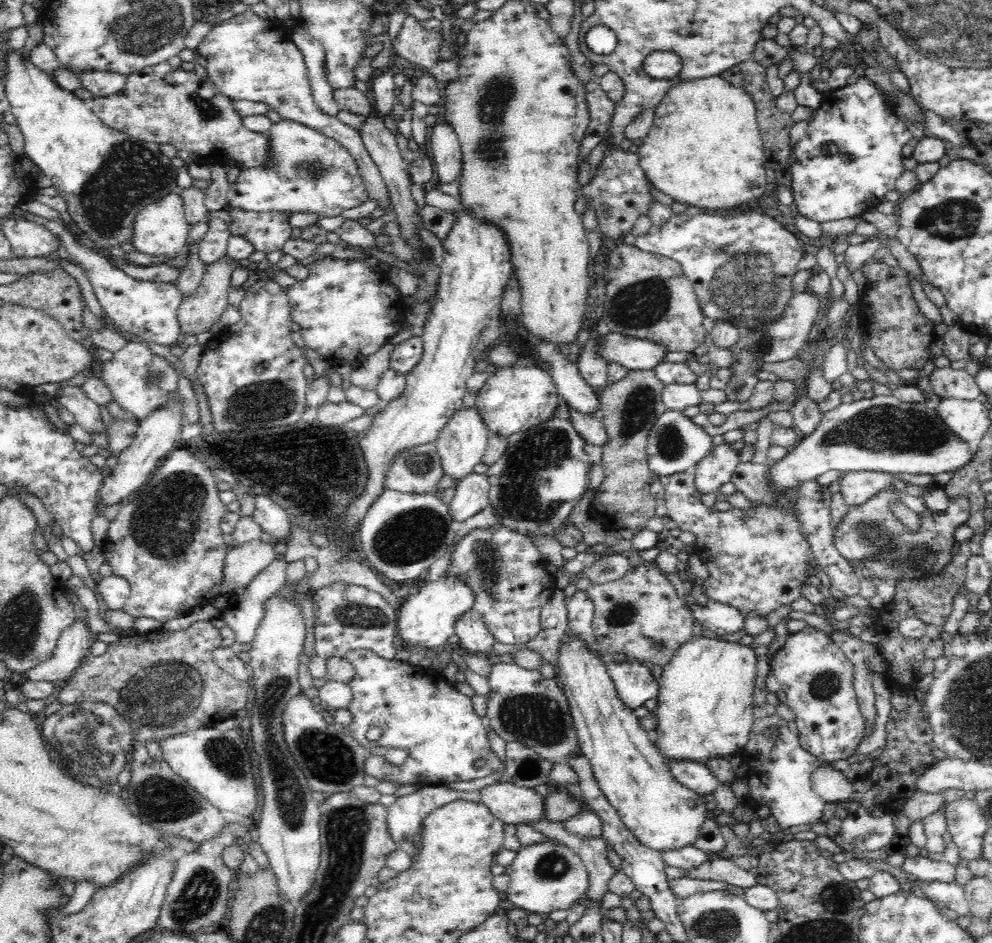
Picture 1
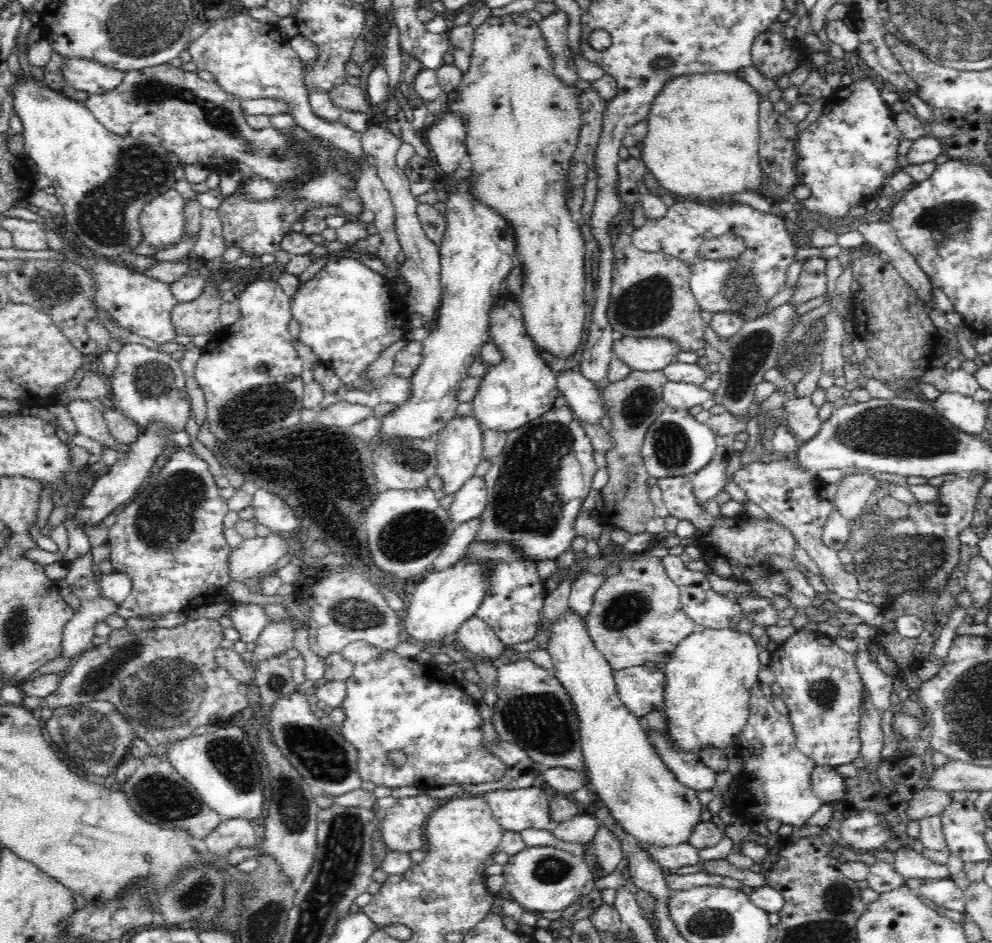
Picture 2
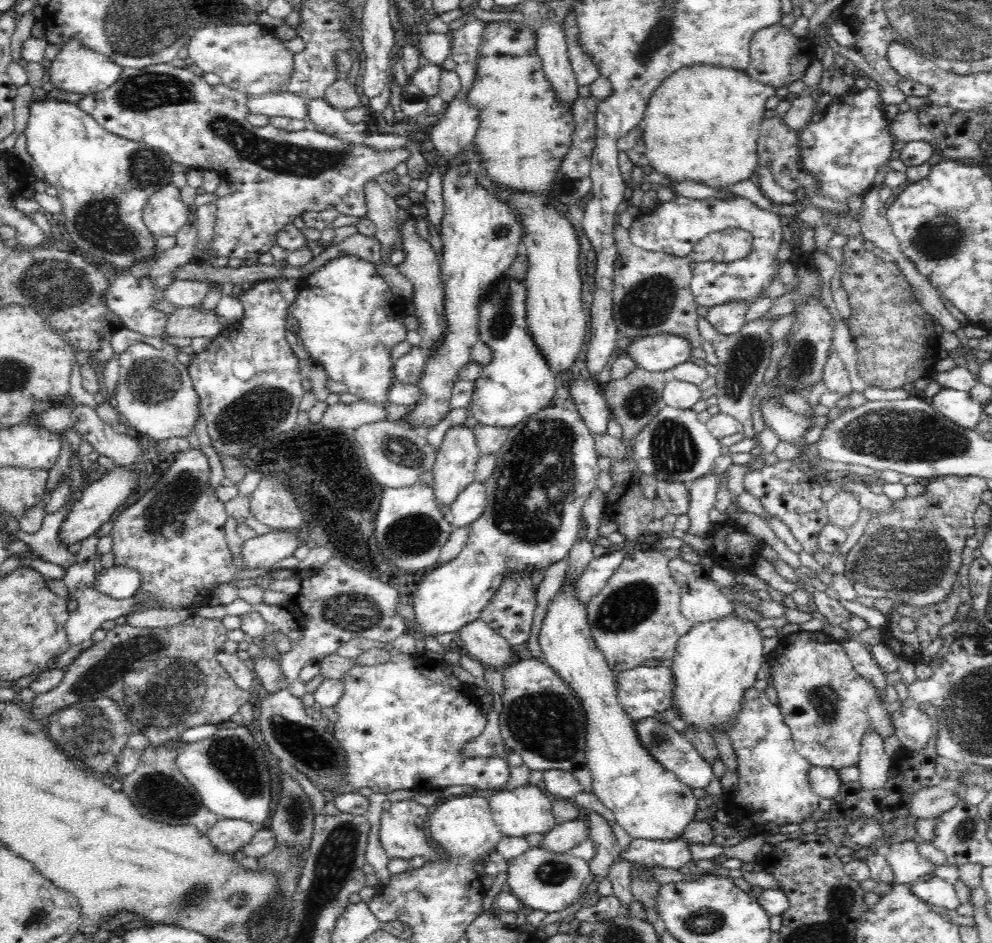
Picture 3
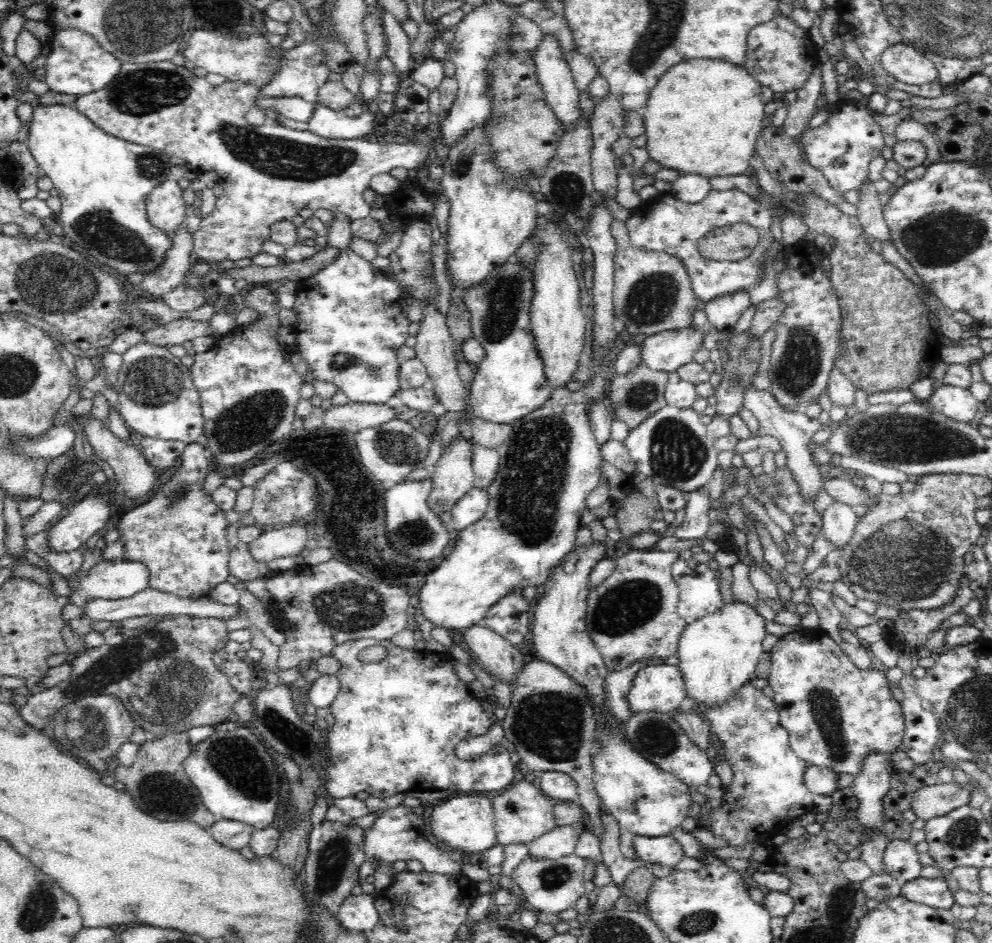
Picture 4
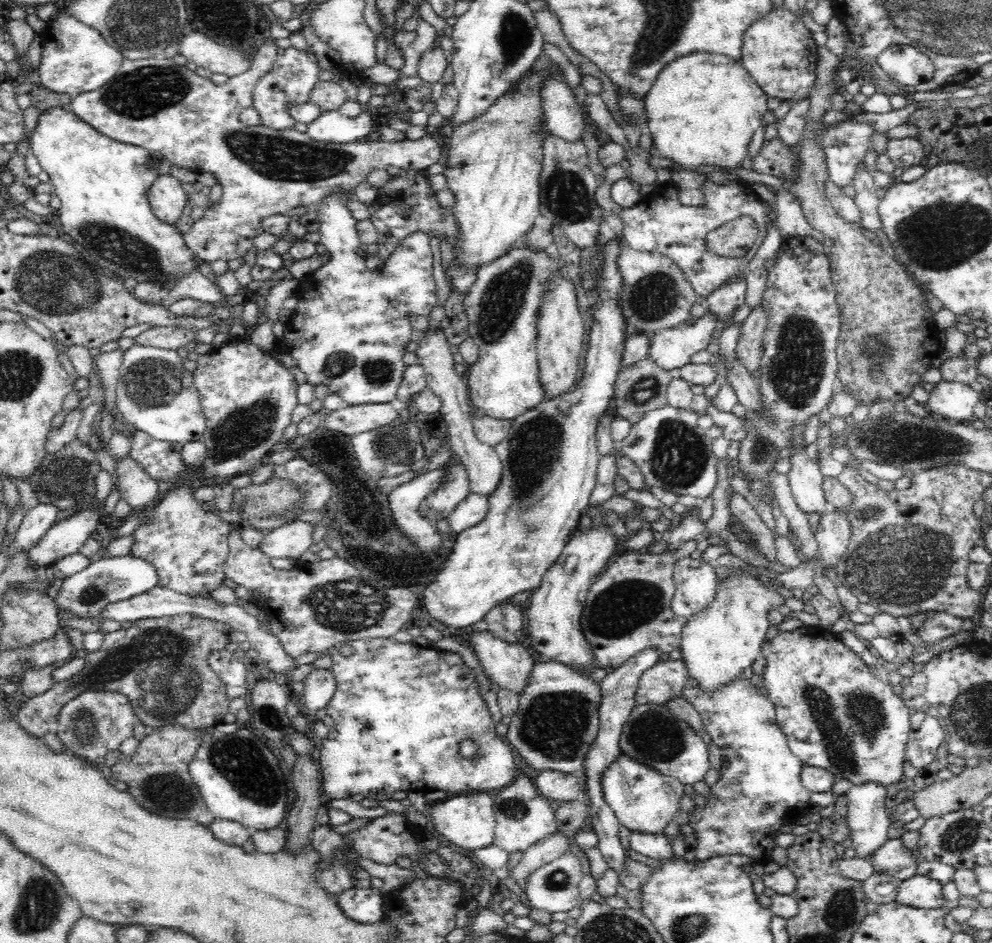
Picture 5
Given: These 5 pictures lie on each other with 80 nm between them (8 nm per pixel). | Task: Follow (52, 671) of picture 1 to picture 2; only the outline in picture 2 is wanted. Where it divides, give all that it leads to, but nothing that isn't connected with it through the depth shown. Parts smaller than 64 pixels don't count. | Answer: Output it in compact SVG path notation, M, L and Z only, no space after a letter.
M91 551L84 556L67 562L69 571L64 579L70 590L80 599L80 607L66 623L62 636L61 655L70 658L72 664L81 654L92 648L91 640L95 636L96 623L117 612L119 604L104 598L99 591L99 574L93 563Z

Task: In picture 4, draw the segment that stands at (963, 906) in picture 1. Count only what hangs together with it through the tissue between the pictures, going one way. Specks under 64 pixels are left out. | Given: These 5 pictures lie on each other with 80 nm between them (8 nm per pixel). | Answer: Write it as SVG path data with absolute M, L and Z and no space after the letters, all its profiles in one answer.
M916 878L901 887L901 894L908 902L916 905L930 906L936 910L950 909L954 904L954 896L943 878Z

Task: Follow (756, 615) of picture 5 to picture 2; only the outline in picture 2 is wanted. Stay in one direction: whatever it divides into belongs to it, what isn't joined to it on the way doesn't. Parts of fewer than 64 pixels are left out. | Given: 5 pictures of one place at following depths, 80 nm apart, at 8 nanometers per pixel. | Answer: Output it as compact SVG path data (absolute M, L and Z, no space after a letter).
M716 628L692 632L684 638L673 652L673 657L664 664L665 671L665 705L666 731L676 741L678 747L697 751L704 748L736 748L738 741L734 741L736 734L747 722L747 712L750 706L750 690L758 679L758 672L762 665L758 659L758 644L752 640L750 634L738 634L738 630Z

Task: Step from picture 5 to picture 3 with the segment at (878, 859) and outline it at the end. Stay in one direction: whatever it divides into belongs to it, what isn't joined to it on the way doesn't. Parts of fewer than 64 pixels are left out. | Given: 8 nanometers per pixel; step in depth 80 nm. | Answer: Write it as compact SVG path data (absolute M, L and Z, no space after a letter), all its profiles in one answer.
M913 841L892 844L884 850L897 884L914 884L921 876L935 874L935 865L918 853Z

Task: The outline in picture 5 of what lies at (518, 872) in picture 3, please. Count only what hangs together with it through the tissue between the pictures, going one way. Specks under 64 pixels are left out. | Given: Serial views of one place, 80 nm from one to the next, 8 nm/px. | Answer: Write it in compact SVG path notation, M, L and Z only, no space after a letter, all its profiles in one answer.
M570 853L562 854L528 876L526 895L538 910L567 915L581 902L578 885L583 876L582 862Z

